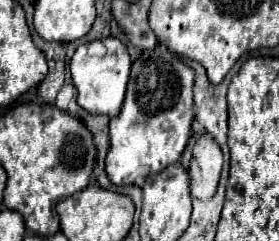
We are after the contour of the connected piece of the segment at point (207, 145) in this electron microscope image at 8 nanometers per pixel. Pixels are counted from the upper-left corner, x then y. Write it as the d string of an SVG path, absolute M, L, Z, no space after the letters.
M193 122L193 134L201 134L201 136L195 140L193 158L187 168L191 196L209 200L213 192L217 190L221 164L223 164L223 152L219 144L213 140L213 136L209 136L209 132L205 132L205 128L199 122Z

